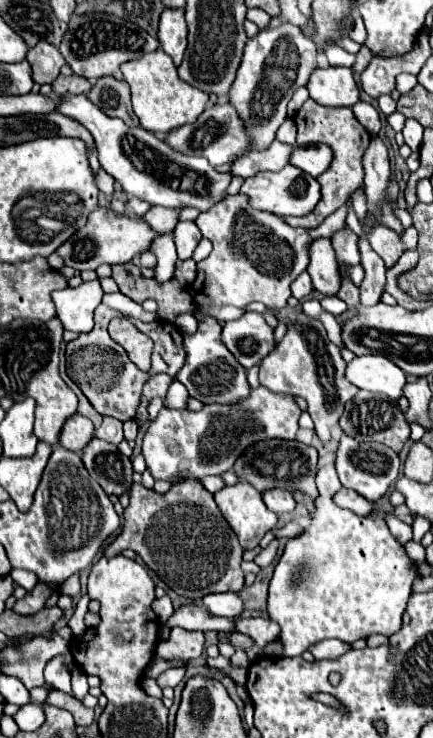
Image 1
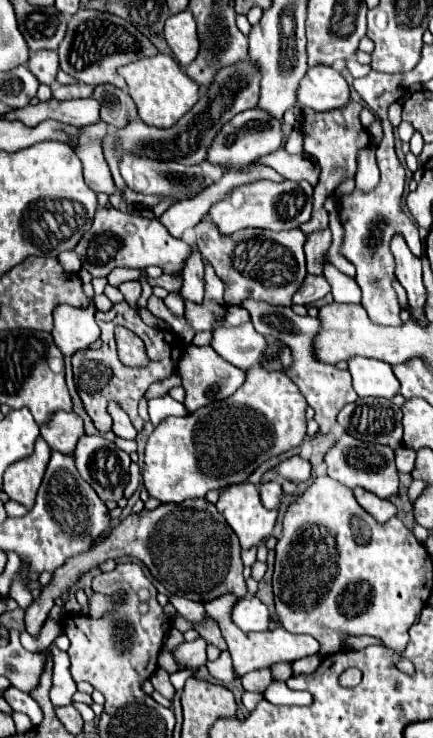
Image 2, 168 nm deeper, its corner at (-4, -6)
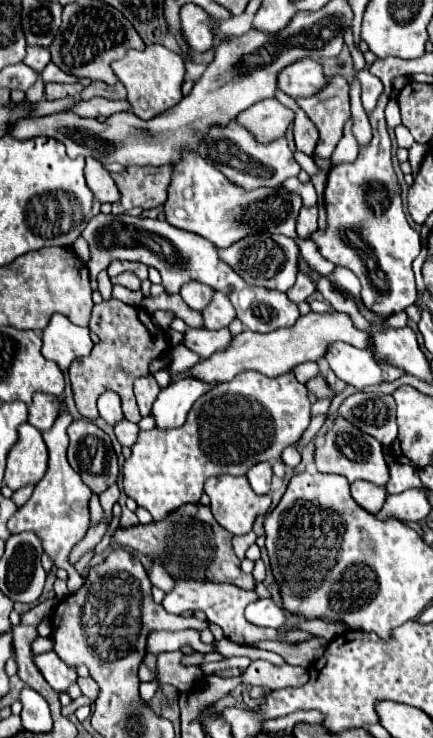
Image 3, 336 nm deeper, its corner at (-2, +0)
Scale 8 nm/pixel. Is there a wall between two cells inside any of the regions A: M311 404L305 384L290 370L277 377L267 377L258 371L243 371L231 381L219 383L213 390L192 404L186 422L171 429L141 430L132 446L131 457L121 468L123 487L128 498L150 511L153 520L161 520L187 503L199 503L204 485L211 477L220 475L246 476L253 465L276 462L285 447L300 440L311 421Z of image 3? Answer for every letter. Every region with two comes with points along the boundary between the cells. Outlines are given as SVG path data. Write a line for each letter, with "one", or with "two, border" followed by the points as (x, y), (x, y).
A: one

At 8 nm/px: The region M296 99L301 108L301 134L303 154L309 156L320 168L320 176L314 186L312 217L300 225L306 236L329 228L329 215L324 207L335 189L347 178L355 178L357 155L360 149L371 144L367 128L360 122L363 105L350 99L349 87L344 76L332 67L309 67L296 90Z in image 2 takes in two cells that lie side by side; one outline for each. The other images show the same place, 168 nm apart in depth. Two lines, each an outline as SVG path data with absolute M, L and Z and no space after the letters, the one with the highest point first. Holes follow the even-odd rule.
M309 67L296 90L299 108L313 111L331 111L351 101L344 76L332 67Z
M351 100L344 107L331 109L331 111L318 112L309 108L301 110L303 154L313 159L320 168L320 176L314 186L312 217L299 227L306 236L312 232L329 228L329 215L324 207L324 202L332 197L342 181L347 178L355 178L358 151L371 144L367 128L364 128L360 122L361 109L363 109L361 103Z

